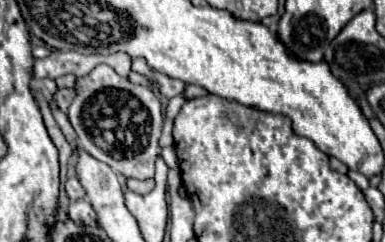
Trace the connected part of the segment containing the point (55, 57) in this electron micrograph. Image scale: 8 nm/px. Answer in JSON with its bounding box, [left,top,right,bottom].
[33,50,119,78]

